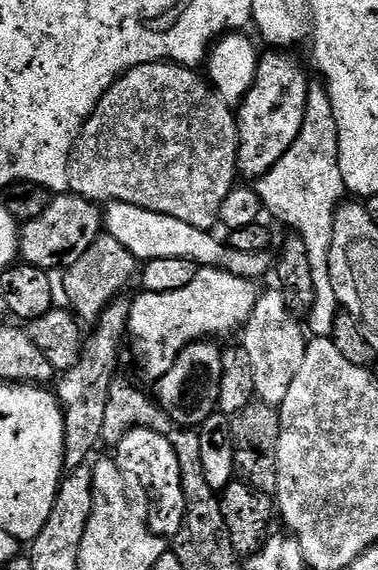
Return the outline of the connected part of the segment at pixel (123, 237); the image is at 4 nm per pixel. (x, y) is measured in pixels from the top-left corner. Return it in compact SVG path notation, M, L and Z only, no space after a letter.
M110 200L103 209L103 227L106 234L111 235L140 262L151 260L181 259L191 260L198 266L217 267L231 272L233 276L254 281L272 270L274 256L269 251L259 253L243 253L221 242L214 232L205 231L189 225L169 214L155 213L154 210L143 209L142 206L129 202Z

